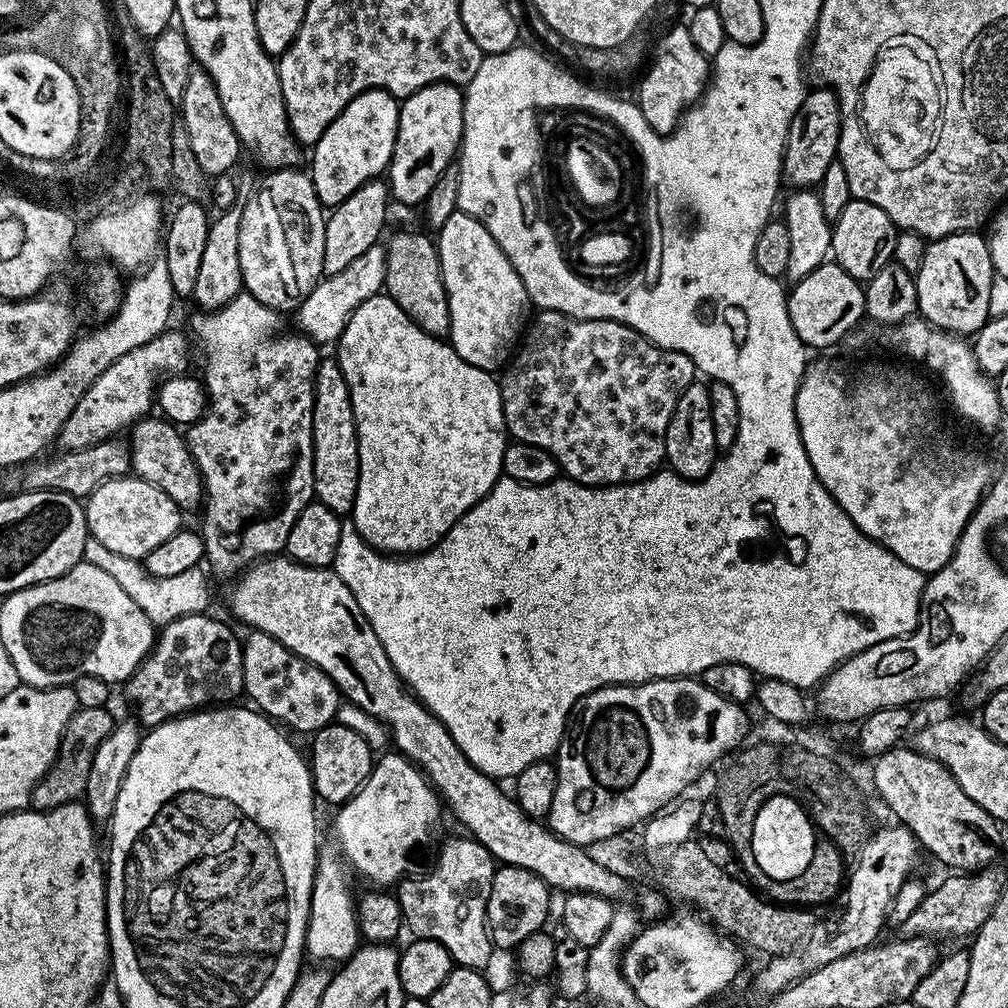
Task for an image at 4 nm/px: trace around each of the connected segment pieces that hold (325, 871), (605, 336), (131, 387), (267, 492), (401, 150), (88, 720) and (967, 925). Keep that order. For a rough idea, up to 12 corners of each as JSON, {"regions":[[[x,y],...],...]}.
{"regions":[[[321,855],[306,952],[343,962],[362,937],[348,880]],[[539,313],[499,377],[513,441],[569,480],[665,463],[694,362]],[[175,330],[122,354],[78,398],[58,437],[77,452],[131,429],[162,378],[189,371]],[[247,291],[196,314],[204,555],[236,578],[314,500],[321,349]],[[457,85],[407,97],[386,183],[423,205],[464,135]],[[107,707],[81,708],[31,807],[79,801],[90,762],[114,727]],[[993,870],[948,877],[902,925],[905,937],[968,936],[1005,881]]]}

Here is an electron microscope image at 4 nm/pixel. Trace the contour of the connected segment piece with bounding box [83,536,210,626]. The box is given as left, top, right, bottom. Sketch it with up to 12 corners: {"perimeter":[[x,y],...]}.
{"perimeter":[[91,536],[85,563],[98,567],[152,624],[202,614],[210,594],[201,567],[168,579]]}

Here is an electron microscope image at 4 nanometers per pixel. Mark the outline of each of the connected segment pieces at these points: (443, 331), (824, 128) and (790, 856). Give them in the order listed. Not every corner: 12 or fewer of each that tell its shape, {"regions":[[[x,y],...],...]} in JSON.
{"regions":[[[437,241],[385,243],[385,293],[426,334],[452,331]],[[828,87],[805,91],[784,143],[782,176],[819,186],[840,151]],[[805,805],[758,810],[753,852],[774,880],[810,866],[818,839]]]}

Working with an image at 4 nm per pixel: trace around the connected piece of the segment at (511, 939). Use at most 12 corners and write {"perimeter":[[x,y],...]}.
{"perimeter":[[497,867],[488,932],[514,950],[541,931],[553,893],[538,874]]}

